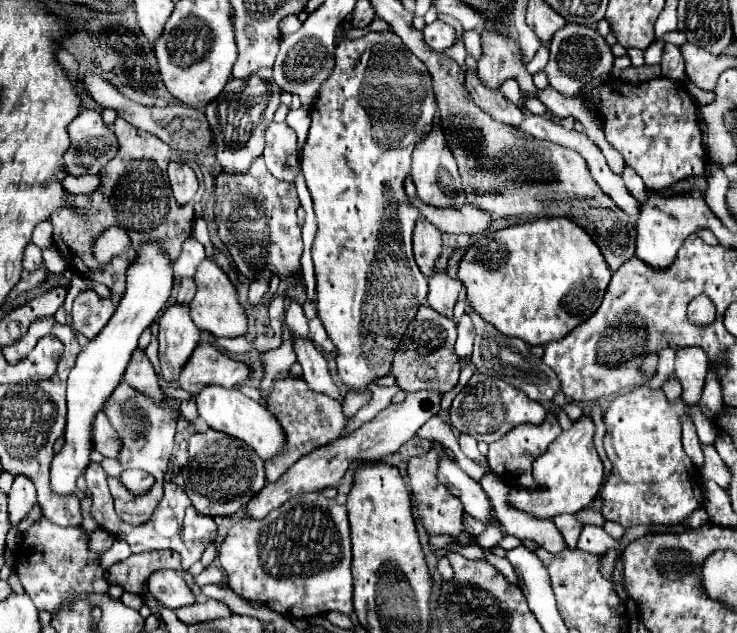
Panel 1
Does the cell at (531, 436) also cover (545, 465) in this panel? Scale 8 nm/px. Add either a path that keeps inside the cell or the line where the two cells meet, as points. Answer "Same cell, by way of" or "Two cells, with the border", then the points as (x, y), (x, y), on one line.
Two cells, with the border (537, 483), (532, 474), (533, 463), (555, 441)

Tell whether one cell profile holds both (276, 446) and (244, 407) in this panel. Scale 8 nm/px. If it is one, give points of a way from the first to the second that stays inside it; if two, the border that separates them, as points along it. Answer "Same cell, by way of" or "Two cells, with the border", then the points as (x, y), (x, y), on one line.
Same cell, by way of (258, 427)

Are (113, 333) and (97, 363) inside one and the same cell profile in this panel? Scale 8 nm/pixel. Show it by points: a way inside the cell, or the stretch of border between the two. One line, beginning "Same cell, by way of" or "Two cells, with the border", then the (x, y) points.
Same cell, by way of (106, 348)

